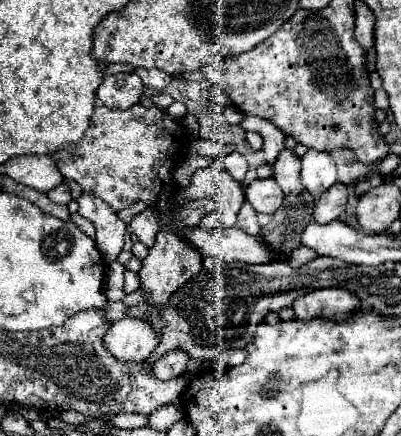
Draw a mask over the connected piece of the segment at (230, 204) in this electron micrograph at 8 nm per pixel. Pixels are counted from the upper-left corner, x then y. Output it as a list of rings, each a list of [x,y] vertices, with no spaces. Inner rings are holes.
[[[225,169],[219,171],[219,197],[215,203],[221,215],[237,215],[237,211],[245,203],[243,187],[233,181],[233,177]]]

